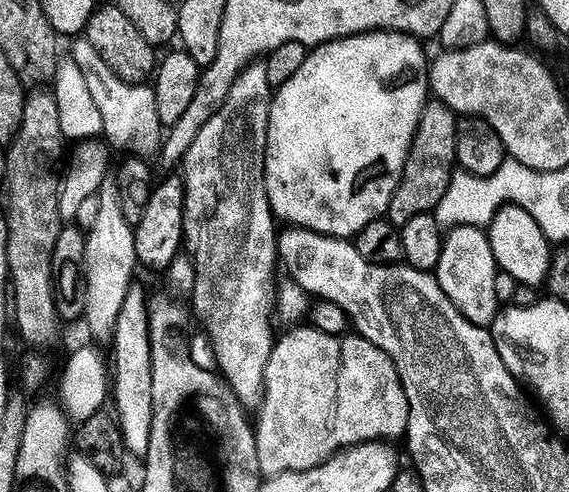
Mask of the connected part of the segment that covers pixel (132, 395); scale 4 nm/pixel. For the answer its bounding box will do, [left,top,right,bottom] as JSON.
[110,287,152,457]

